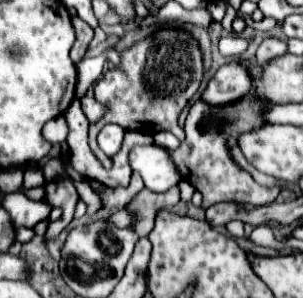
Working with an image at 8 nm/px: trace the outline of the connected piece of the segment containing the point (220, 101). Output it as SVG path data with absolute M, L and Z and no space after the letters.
M230 62L222 66L214 78L208 82L202 98L214 106L224 106L232 100L242 98L250 86L250 72L240 62Z

